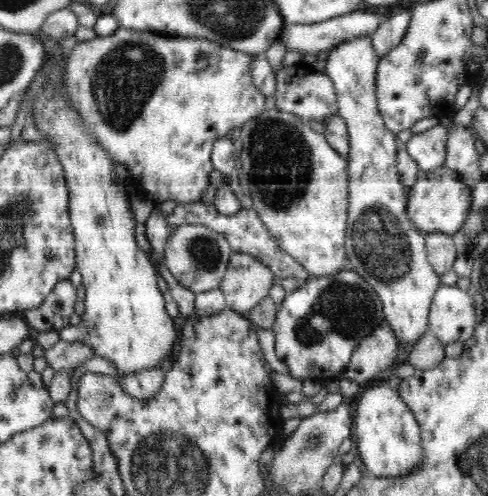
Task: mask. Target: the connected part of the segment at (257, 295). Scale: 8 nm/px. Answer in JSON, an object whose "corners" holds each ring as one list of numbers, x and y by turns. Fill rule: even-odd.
{"corners":[[232,251,219,288,224,293,227,306,233,311,246,315,269,296,268,292,275,281,277,280,274,278,274,273,264,263,260,263,254,255]]}

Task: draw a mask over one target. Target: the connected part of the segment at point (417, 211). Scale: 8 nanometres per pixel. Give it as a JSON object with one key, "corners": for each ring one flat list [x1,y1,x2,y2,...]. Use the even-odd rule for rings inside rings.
{"corners":[[448,170,444,176,420,173,417,181,407,190,406,213,412,225,425,235,442,232,453,236,466,222,471,204,471,188,457,176,456,172]]}

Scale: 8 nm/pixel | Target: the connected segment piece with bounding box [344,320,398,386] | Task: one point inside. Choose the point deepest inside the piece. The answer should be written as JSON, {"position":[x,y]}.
{"position":[375,352]}

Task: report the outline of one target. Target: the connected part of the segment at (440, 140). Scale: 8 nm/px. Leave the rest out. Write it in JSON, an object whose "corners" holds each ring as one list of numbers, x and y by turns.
{"corners":[[443,121,422,134,412,134,412,138,403,146,419,168,432,170,445,164,447,138,447,122]]}

